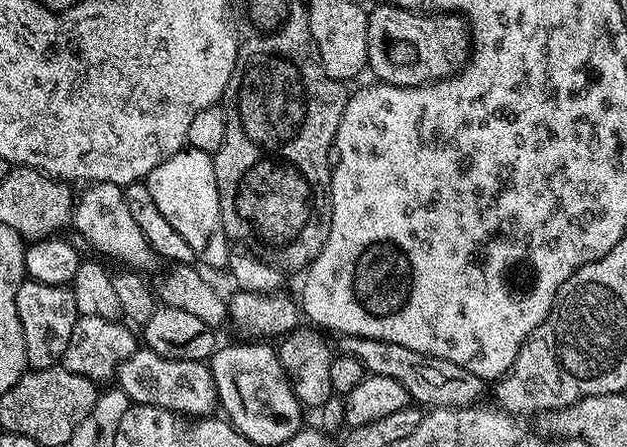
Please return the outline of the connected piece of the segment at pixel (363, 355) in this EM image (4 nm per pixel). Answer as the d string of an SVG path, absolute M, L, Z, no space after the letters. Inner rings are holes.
M358 335L340 336L340 354L355 357L370 375L393 377L407 389L410 400L425 409L438 407L472 407L487 387L486 380L475 377L475 373L455 365L455 361L443 361L443 357L431 357L427 353L415 353L407 345L395 345L395 341L364 339Z

